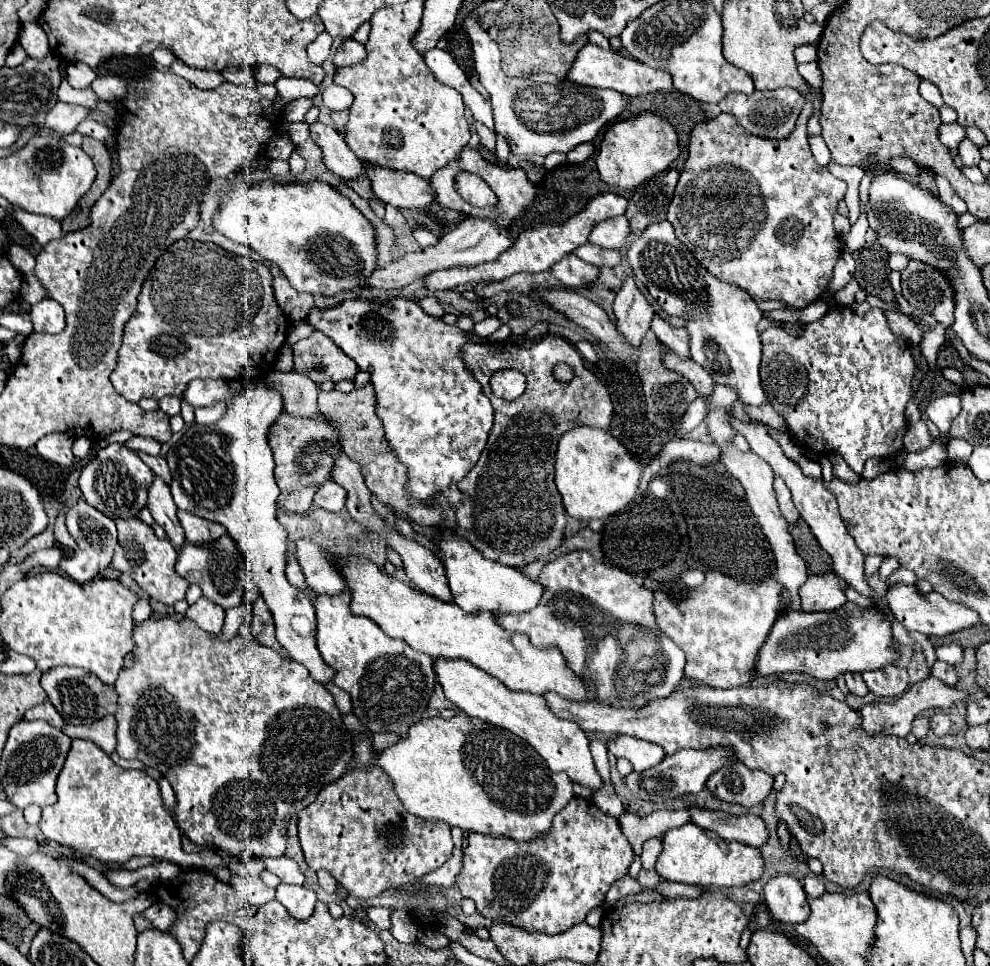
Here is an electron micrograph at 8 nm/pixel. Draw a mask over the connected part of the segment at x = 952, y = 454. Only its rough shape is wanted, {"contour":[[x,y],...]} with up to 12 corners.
{"contour":[[963,439],[947,445],[949,461],[967,465],[973,445]]}

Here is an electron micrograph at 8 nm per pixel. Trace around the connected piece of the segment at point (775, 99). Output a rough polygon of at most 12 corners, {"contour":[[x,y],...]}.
{"contour":[[791,87],[719,103],[747,133],[787,139],[805,99]]}

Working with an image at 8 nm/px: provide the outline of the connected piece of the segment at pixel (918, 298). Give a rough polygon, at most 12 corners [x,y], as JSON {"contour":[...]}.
{"contour":[[921,261],[901,271],[909,305],[953,325],[955,289]]}

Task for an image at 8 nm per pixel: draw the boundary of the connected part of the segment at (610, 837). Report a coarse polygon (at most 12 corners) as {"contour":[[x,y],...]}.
{"contour":[[573,797],[543,835],[467,833],[457,887],[495,921],[583,923],[633,861]]}

